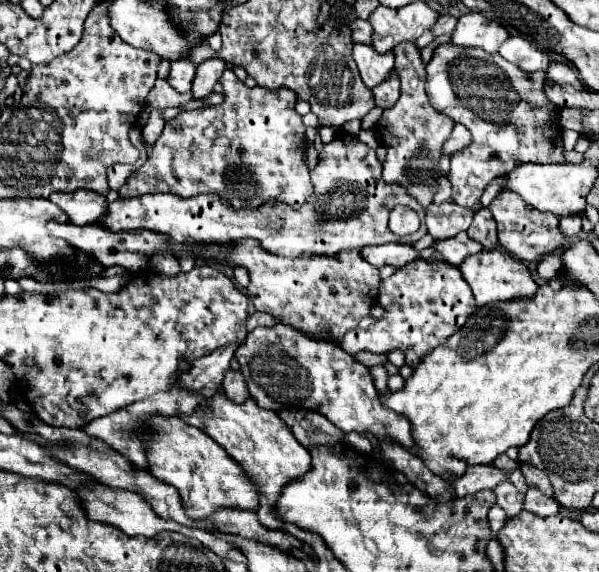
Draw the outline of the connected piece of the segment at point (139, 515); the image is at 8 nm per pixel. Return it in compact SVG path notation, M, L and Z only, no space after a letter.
M94 485L94 487L82 487L78 489L78 495L82 497L82 503L86 507L86 513L92 521L102 521L108 525L114 525L118 529L122 529L126 535L136 537L154 537L162 531L178 531L178 523L172 521L162 521L162 517L158 517L150 505L146 505L146 501L142 501L142 497L138 497L138 493L130 493L130 491L122 491L122 489L110 489L106 485Z

